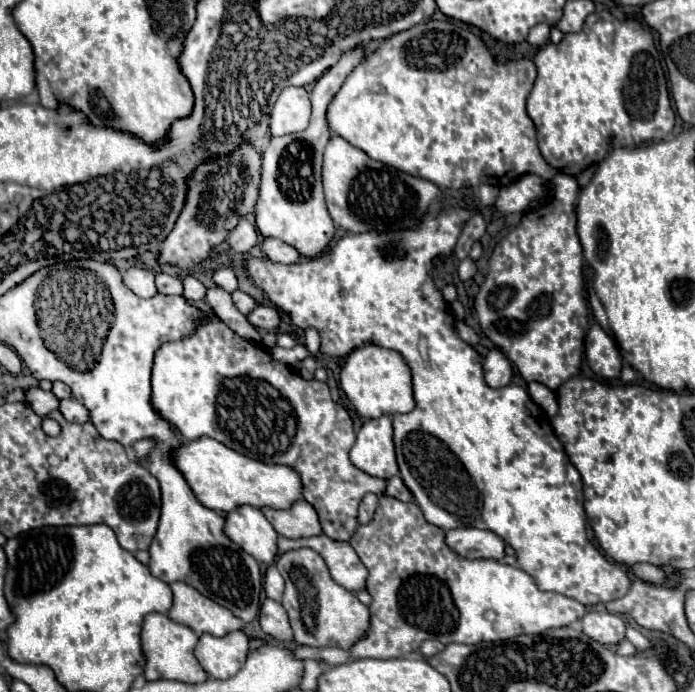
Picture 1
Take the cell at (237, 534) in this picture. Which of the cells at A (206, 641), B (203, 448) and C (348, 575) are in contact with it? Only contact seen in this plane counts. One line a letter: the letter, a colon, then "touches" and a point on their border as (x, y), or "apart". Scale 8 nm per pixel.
A: apart
B: touches (242, 505)
C: touches (276, 544)

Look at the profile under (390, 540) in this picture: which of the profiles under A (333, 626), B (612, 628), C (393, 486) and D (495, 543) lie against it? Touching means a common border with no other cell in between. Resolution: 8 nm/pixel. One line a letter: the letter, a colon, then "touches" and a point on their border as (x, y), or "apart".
A: touches (340, 647)
B: touches (582, 617)
C: touches (396, 498)
D: touches (465, 557)

